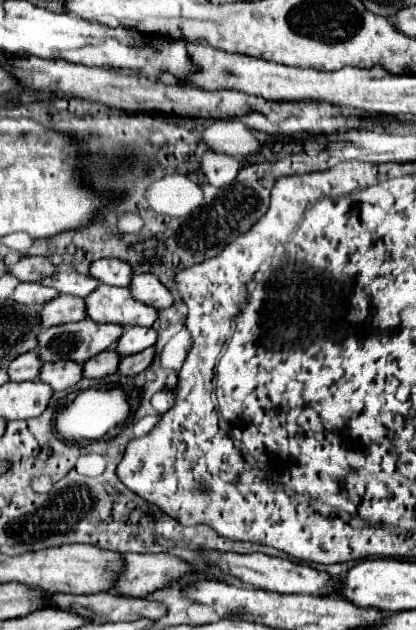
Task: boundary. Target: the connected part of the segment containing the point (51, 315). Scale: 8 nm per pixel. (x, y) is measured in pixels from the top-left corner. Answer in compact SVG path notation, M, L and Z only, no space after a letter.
M58 295L50 303L44 303L40 309L42 315L42 327L52 327L52 325L62 325L70 321L80 321L86 319L84 311L84 299L74 297L74 295Z

